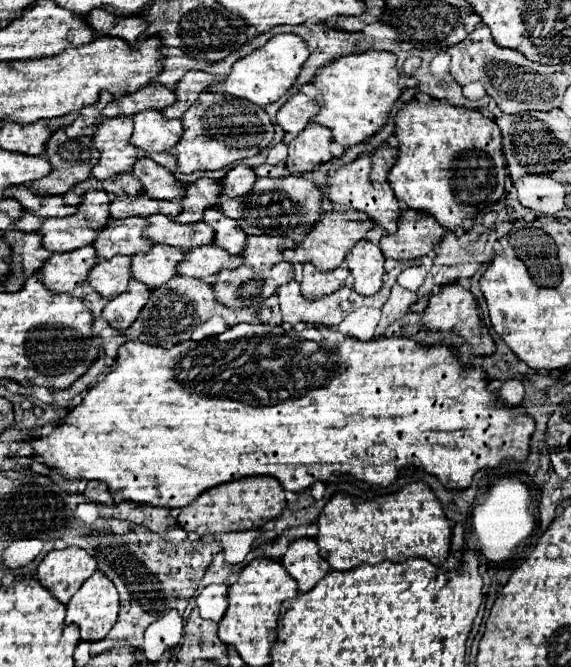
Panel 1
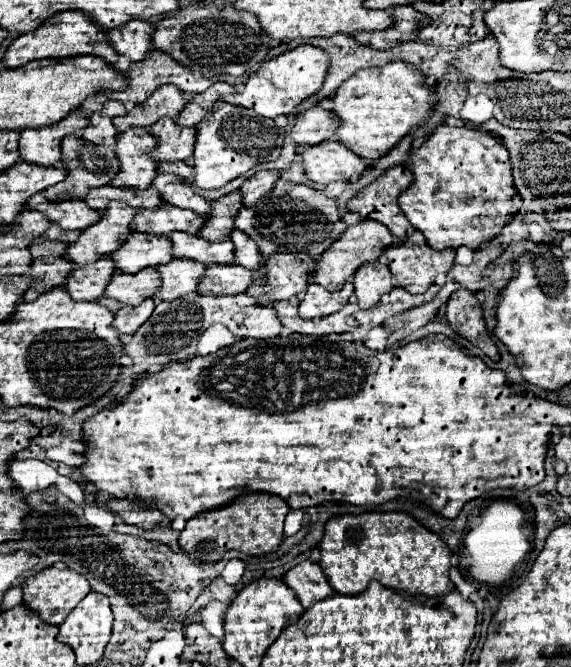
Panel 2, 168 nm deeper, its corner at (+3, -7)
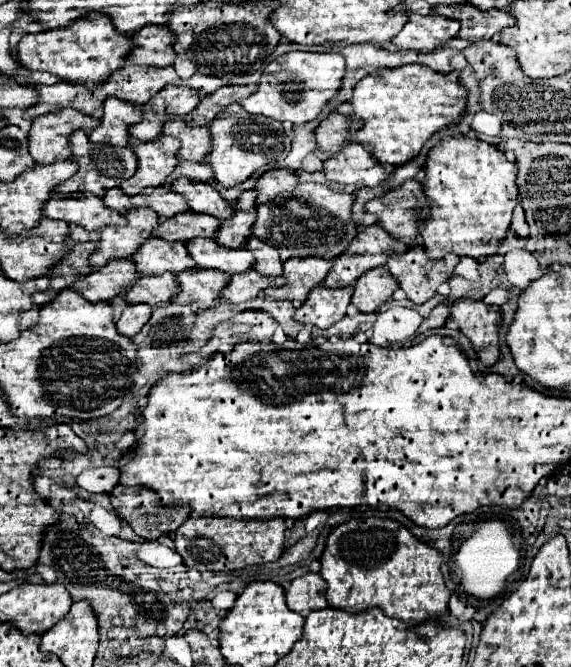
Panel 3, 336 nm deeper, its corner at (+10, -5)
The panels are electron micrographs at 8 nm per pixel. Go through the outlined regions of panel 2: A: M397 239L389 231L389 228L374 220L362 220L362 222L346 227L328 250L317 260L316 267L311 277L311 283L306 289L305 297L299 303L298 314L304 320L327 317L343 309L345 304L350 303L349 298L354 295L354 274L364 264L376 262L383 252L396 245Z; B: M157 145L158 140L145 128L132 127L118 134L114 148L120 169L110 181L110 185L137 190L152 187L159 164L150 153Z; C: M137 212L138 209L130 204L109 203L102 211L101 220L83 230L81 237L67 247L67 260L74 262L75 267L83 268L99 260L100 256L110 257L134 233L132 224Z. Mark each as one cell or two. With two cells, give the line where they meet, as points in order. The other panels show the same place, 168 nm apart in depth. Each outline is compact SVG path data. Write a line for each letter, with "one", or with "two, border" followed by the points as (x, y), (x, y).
A: two, border (311, 282), (319, 283), (331, 291), (339, 288), (347, 281), (351, 283)
B: one
C: one

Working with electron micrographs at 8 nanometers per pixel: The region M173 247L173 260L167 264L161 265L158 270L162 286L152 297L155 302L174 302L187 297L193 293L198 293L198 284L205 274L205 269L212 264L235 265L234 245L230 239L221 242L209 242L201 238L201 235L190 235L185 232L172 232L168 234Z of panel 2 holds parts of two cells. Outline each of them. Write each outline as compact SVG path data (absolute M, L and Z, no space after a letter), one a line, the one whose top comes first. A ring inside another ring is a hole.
M185 232L168 234L173 247L174 258L185 258L202 262L206 266L212 264L235 265L234 245L230 239L221 242L209 242L201 235L190 235Z
M173 258L167 264L161 265L158 270L162 286L152 297L155 302L174 302L198 293L198 284L208 266L202 262L185 258Z

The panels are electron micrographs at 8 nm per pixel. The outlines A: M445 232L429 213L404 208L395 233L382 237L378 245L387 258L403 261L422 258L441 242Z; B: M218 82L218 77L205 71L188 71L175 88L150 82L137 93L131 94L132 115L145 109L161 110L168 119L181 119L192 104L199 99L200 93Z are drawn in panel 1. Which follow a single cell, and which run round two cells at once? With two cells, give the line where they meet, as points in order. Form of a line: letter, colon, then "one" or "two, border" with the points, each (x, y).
A: one
B: two, border (172, 89), (175, 100), (160, 109)

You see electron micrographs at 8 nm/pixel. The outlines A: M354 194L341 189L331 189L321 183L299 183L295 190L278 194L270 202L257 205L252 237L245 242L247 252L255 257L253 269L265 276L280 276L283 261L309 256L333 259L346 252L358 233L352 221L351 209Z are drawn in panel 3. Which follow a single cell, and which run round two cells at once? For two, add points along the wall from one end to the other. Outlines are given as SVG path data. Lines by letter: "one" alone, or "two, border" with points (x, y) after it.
A: two, border (252, 237), (266, 241), (283, 260)

